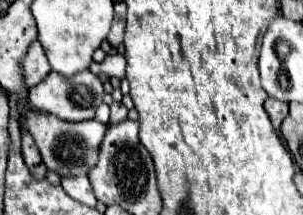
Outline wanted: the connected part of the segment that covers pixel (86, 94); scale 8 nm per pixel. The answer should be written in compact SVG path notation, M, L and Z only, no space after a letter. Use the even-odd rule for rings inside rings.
M90 70L78 72L70 78L66 78L62 74L56 74L56 72L50 72L38 86L30 88L30 98L28 100L30 100L30 106L36 112L52 114L52 116L58 116L58 118L68 120L68 122L84 122L84 120L94 118L96 108L102 104L102 94L104 94L102 82Z

